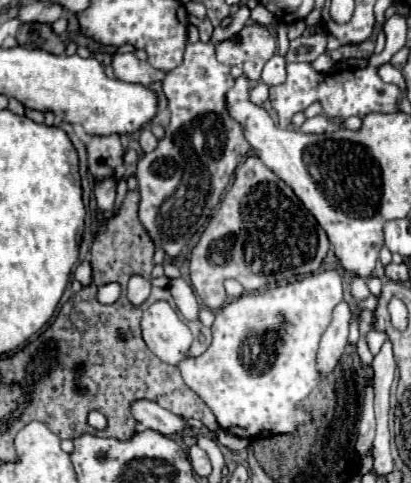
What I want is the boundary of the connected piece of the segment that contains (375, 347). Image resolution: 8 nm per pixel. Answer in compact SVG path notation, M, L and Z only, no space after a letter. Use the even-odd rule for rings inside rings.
M371 330L371 332L365 336L367 346L369 346L369 350L371 350L371 354L373 354L373 356L377 356L377 352L381 350L381 346L383 346L385 338L387 338L387 336L385 336L383 332L377 332L377 330Z

